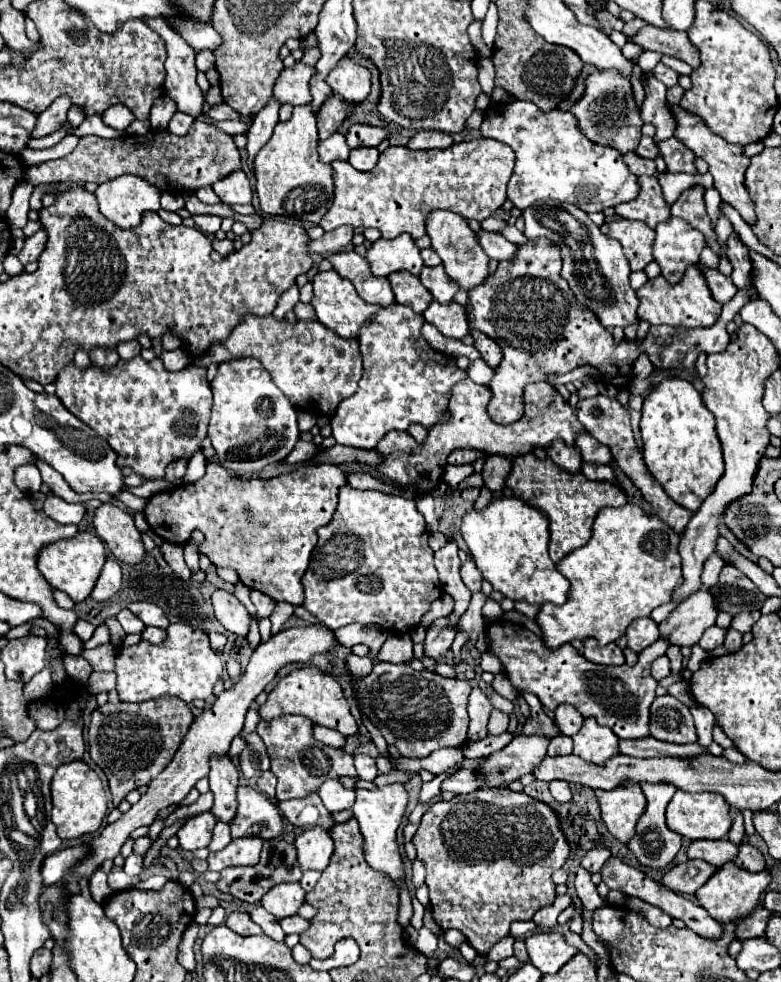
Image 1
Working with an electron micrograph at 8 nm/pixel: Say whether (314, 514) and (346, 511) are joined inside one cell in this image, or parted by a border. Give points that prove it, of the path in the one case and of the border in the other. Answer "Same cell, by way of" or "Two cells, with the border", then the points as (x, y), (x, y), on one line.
Two cells, with the border (304, 593), (302, 577), (309, 567), (312, 551), (317, 545), (318, 529), (331, 521), (338, 506), (339, 490), (347, 485)

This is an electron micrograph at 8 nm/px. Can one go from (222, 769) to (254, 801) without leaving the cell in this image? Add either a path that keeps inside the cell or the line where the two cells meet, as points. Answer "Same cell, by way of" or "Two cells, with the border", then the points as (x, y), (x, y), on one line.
Two cells, with the border (230, 825), (233, 823), (233, 820), (237, 815), (237, 792), (238, 787), (240, 787), (242, 784)

